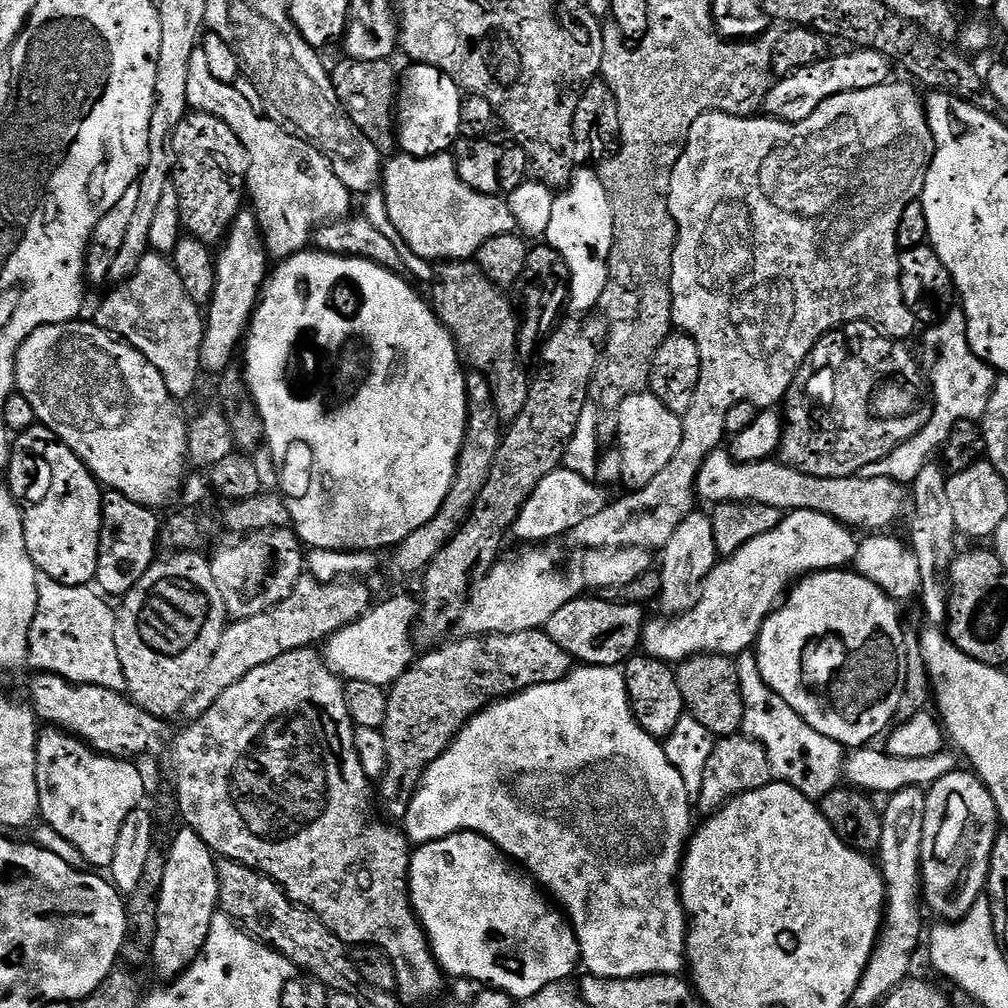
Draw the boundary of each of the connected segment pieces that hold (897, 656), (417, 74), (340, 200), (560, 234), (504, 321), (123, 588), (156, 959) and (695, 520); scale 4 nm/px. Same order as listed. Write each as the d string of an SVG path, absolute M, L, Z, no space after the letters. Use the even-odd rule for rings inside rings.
M833 570L831 572L813 572L805 576L787 593L782 606L773 610L760 627L760 635L756 637L754 655L758 662L758 670L762 678L774 689L786 703L797 712L818 734L827 740L843 744L845 749L855 750L873 743L876 735L887 733L896 718L898 706L898 689L902 684L902 656L898 651L898 641L901 639L902 622L896 613L897 605L874 582L870 582L855 570Z
M415 62L407 65L409 68L402 72L398 80L398 99L396 102L396 139L398 148L405 156L439 156L447 153L455 145L456 141L461 139L460 135L460 115L462 114L462 89L456 85L454 78L447 76L442 70L438 70L429 64L417 64Z
M197 46L194 55L190 57L190 75L186 81L186 98L189 109L214 114L238 134L242 146L248 155L248 179L246 181L246 196L250 201L251 211L255 212L260 223L260 232L264 235L264 248L273 261L283 262L303 252L309 247L312 233L321 224L330 220L338 220L341 216L349 215L353 211L353 193L349 192L334 174L331 163L319 152L314 145L307 144L304 140L285 132L273 120L261 114L246 98L242 97L235 84L223 84L210 74L210 65L206 63L206 54L203 47Z
M588 166L577 167L569 185L554 198L545 241L563 258L570 277L570 308L588 312L599 305L608 281L608 260L613 248L614 216L599 173Z
M441 261L435 268L437 268L436 282L432 288L432 296L430 295L433 312L447 327L447 330L451 334L461 357L463 357L467 363L469 360L469 362L472 363L471 367L475 369L475 371L481 372L482 375L490 382L490 390L494 394L494 406L496 407L496 413L499 414L501 421L511 422L515 420L518 414L522 414L522 410L526 406L526 398L528 397L528 390L530 387L530 376L527 376L527 374L520 369L522 358L519 354L518 316L513 303L509 299L507 301L504 298L505 293L501 289L497 288L496 284L490 282L490 280L486 278L486 274L482 273L481 268L475 264L475 261Z
M111 490L103 493L104 509L100 527L100 545L98 546L98 570L95 587L105 597L122 598L150 570L153 560L157 559L160 539L161 517L145 504L126 498L126 494Z
M184 826L181 829L172 845L166 848L162 894L158 902L158 934L154 938L150 961L151 967L156 967L157 974L165 976L168 982L182 975L200 957L220 902L217 857L192 828Z
M694 510L674 530L674 535L670 542L662 550L661 558L659 557L658 571L662 578L662 590L658 597L658 605L665 617L671 618L679 616L681 612L693 607L697 598L700 596L700 590L704 580L714 570L718 562L718 553L714 542L714 526L711 525L711 515L700 513L700 510Z

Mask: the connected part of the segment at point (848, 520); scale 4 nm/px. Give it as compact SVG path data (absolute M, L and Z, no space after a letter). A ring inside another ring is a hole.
M717 450L708 457L704 459L702 462L702 466L698 470L698 478L696 479L696 494L697 497L702 501L709 500L709 505L715 506L717 504L724 503L760 503L762 506L770 506L777 508L778 511L782 514L787 514L790 512L797 512L798 510L814 510L818 514L826 514L827 516L832 516L834 519L839 520L841 524L846 524L849 526L857 526L856 524L865 524L868 527L868 530L888 530L892 523L895 522L896 519L899 518L900 515L905 515L906 512L906 488L899 484L896 480L891 480L888 476L868 476L864 474L857 474L854 476L847 476L846 478L814 478L810 474L802 474L802 470L794 470L790 466L786 466L785 464L781 464L779 459L769 458L766 460L759 460L758 462L746 462L743 464L742 462L738 462L732 456L731 451L728 450Z

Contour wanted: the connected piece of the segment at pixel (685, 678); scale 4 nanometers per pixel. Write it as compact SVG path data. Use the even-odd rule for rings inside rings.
M701 654L691 656L688 660L681 660L675 665L676 681L678 690L682 690L682 702L684 703L687 715L694 717L706 730L710 730L713 737L723 738L735 736L744 727L744 703L742 702L742 690L740 679L736 669L736 660L727 656L710 656Z

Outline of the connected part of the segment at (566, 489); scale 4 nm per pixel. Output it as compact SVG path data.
M563 466L555 468L530 494L530 498L522 506L518 518L510 529L513 537L520 540L552 540L555 536L567 537L586 518L594 518L598 510L602 510L610 502L607 496L599 488L596 480L587 480L579 474L572 473Z

